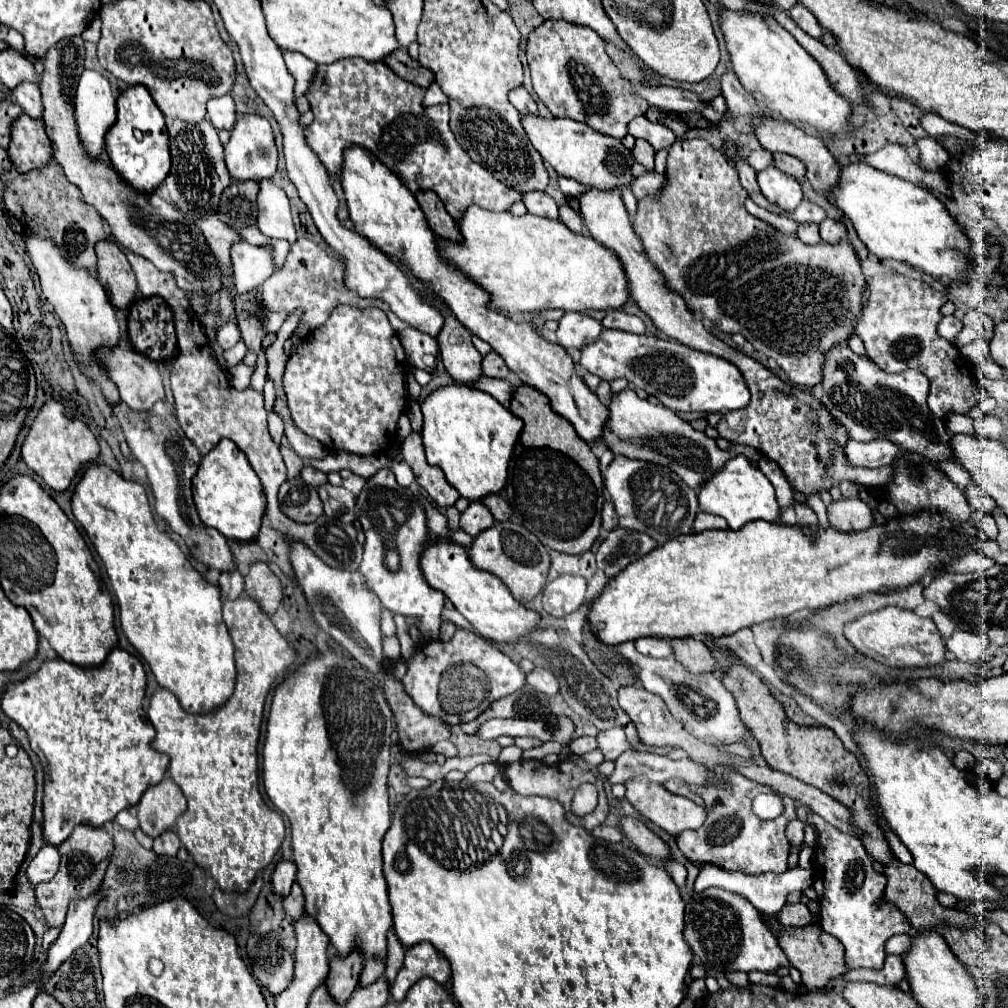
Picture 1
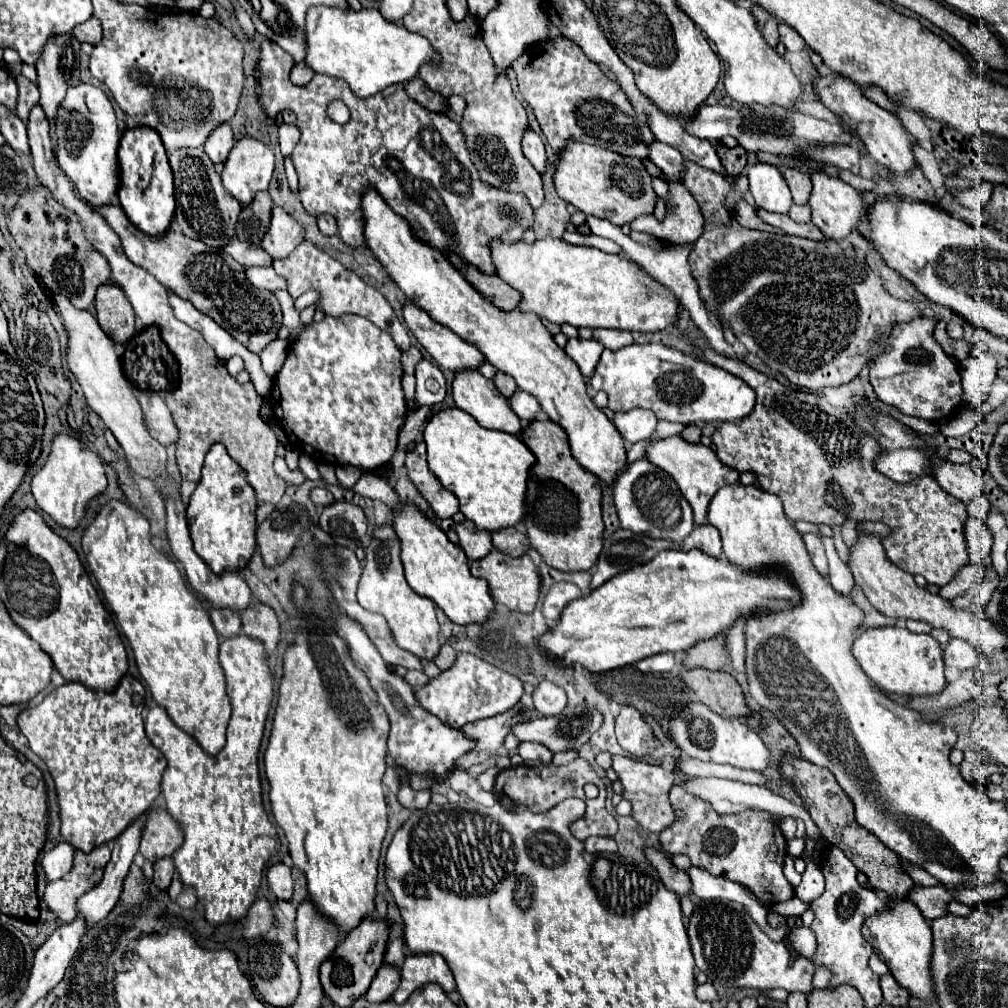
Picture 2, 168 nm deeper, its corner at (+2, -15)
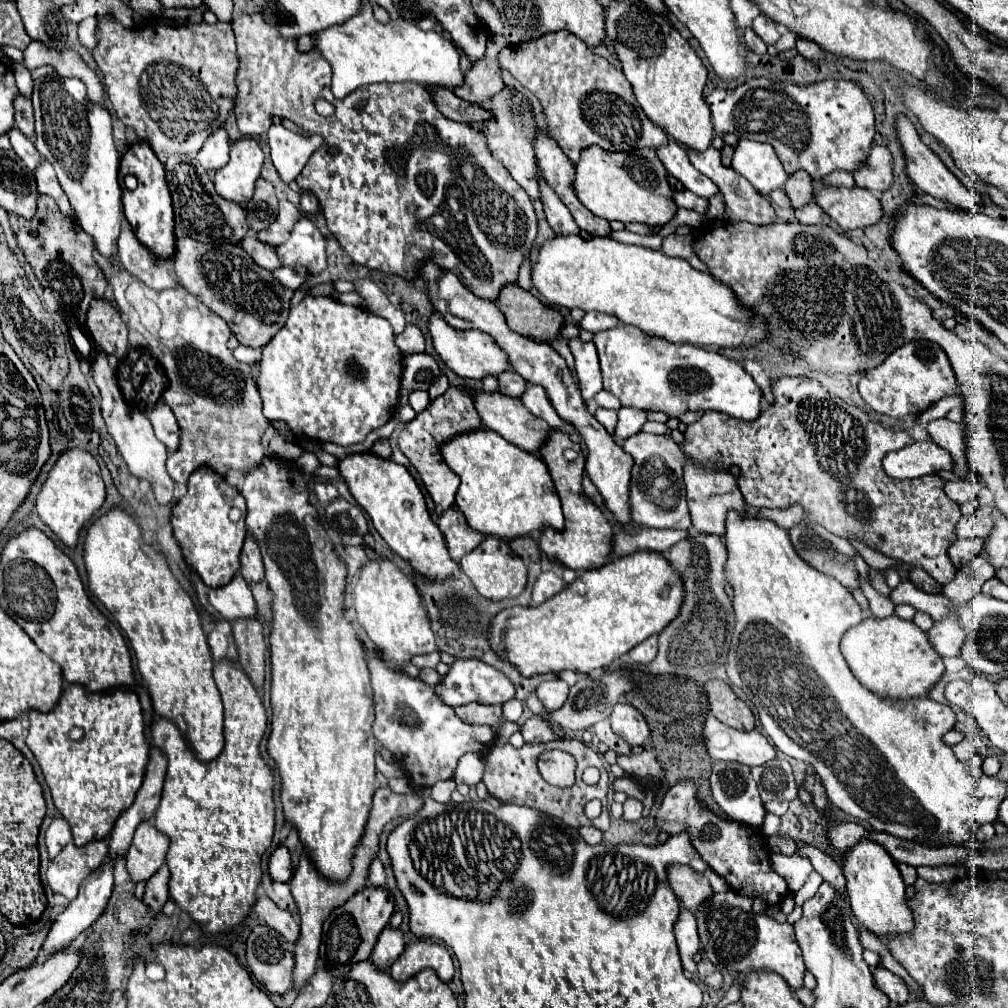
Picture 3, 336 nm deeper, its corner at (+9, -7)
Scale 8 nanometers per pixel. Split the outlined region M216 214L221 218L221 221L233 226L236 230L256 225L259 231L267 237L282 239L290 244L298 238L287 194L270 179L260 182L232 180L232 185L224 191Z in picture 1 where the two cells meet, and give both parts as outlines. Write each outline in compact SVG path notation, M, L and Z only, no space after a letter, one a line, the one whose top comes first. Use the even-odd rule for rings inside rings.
M270 179L261 180L259 185L256 227L267 237L282 239L292 244L298 235L287 194Z
M235 181L225 189L216 214L225 224L242 230L256 225L258 217L258 181Z

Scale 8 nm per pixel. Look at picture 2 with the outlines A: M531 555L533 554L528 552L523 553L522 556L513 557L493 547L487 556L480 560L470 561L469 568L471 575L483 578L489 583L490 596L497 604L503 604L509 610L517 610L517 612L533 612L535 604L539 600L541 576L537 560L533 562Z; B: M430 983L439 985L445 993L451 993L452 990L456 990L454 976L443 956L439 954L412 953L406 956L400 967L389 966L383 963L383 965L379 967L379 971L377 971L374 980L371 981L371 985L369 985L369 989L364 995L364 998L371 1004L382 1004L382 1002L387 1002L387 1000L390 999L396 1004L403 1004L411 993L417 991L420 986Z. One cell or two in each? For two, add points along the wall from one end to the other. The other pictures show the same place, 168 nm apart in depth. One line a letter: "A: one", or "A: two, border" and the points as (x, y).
A: one
B: two, border (400, 967), (400, 979), (391, 996), (392, 998)

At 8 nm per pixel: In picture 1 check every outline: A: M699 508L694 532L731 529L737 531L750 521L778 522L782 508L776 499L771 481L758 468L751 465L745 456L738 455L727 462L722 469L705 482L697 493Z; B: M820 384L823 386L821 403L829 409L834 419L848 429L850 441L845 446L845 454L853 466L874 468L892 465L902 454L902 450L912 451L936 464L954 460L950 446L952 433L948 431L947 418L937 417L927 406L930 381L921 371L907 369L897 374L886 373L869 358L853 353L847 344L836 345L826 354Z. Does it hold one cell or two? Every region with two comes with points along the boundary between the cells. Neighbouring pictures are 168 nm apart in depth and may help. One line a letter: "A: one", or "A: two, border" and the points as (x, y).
A: two, border (700, 510), (721, 516), (728, 527)
B: two, border (850, 440), (867, 441), (886, 438), (896, 443), (902, 449)

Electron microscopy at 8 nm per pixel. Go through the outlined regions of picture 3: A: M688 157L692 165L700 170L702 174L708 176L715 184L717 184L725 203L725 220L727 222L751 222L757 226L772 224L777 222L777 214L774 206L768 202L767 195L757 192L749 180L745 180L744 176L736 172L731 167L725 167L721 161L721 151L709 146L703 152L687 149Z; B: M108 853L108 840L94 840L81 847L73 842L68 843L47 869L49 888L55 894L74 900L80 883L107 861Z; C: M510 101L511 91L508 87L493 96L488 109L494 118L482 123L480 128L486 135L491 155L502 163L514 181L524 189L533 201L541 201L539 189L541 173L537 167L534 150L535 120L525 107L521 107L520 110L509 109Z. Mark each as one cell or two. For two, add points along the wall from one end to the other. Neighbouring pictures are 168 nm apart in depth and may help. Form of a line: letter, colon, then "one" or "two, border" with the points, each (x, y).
A: one
B: one
C: one

